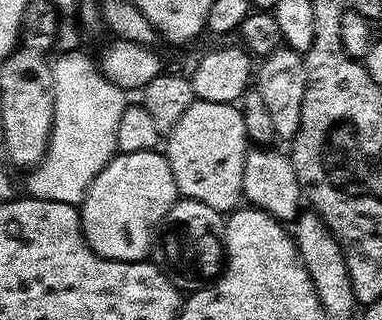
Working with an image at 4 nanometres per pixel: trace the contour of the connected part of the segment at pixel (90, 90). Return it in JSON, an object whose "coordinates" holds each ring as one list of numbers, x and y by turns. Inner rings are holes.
{"coordinates":[[84,49,66,50,52,59,53,131,45,157,26,173,28,197,80,207,99,172,118,153,115,136,127,105,127,94,103,77,98,63,85,53]]}

